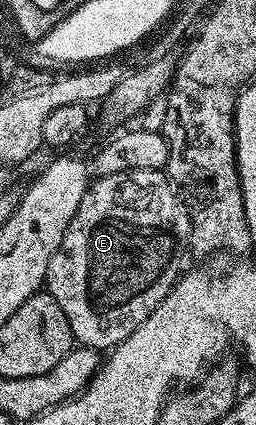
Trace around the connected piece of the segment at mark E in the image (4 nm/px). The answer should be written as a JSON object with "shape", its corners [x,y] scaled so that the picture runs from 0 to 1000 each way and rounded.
{"shape":[[[633,400],[465,402],[465,412],[379,416],[324,459],[324,478],[309,478],[309,496],[293,496],[293,515],[277,515],[246,553],[246,572],[230,572],[230,591],[215,591],[176,649],[184,685],[215,704],[215,713],[246,722],[246,741],[262,741],[262,760],[277,760],[289,805],[305,814],[383,826],[434,826],[453,812],[480,807],[480,798],[496,798],[496,788],[512,788],[512,779],[527,779],[527,769],[543,769],[543,760],[559,760],[559,751],[574,751],[574,741],[590,741],[590,732],[605,732],[605,722],[621,722],[621,713],[637,713],[645,696],[676,682],[676,668],[727,631],[723,602],[742,602],[746,595],[738,565],[750,551],[754,536],[738,501],[723,492],[723,475],[707,471],[676,428]]]}

